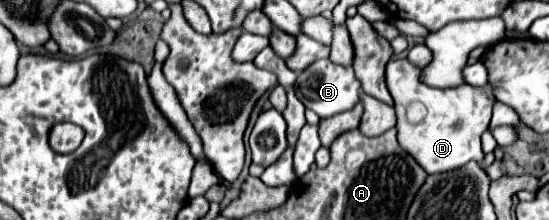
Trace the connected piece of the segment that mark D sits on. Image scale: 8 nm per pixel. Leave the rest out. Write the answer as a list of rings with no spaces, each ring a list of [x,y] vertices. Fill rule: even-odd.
[[[390,59],[386,65],[386,83],[394,99],[394,109],[398,115],[398,143],[408,151],[428,175],[454,171],[464,167],[468,161],[480,163],[484,159],[480,137],[488,129],[494,107],[492,85],[484,87],[460,85],[452,89],[434,89],[424,85],[420,79],[420,67],[414,67],[408,59]]]

